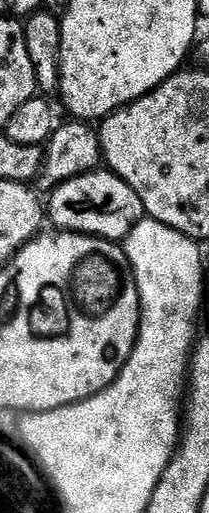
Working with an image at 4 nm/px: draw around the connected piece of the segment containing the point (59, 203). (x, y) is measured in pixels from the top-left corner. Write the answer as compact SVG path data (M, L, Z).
M99 168L92 174L76 176L60 184L49 195L48 222L55 231L67 234L91 234L121 243L128 232L144 217L140 196L127 182L111 174L109 169Z

